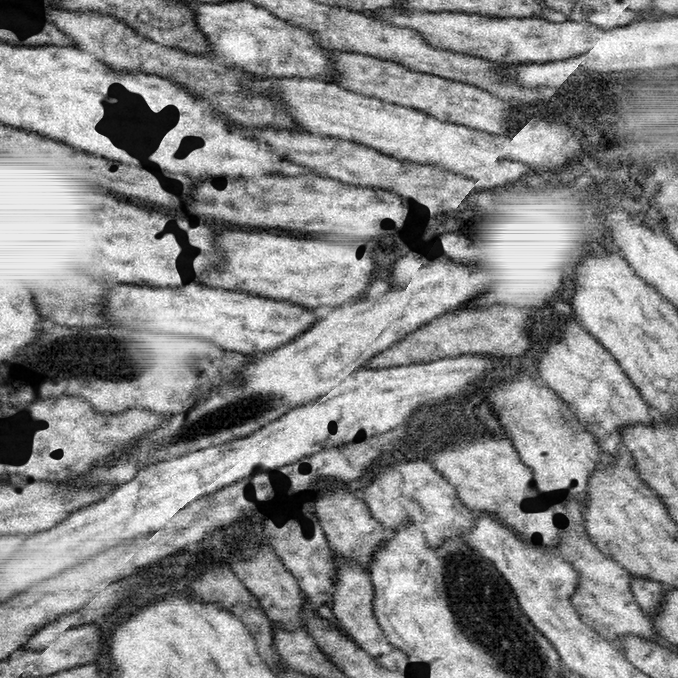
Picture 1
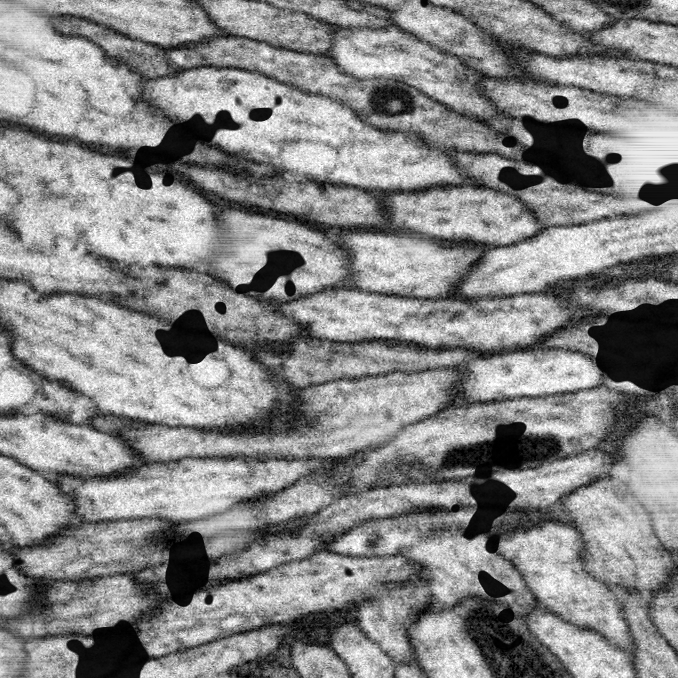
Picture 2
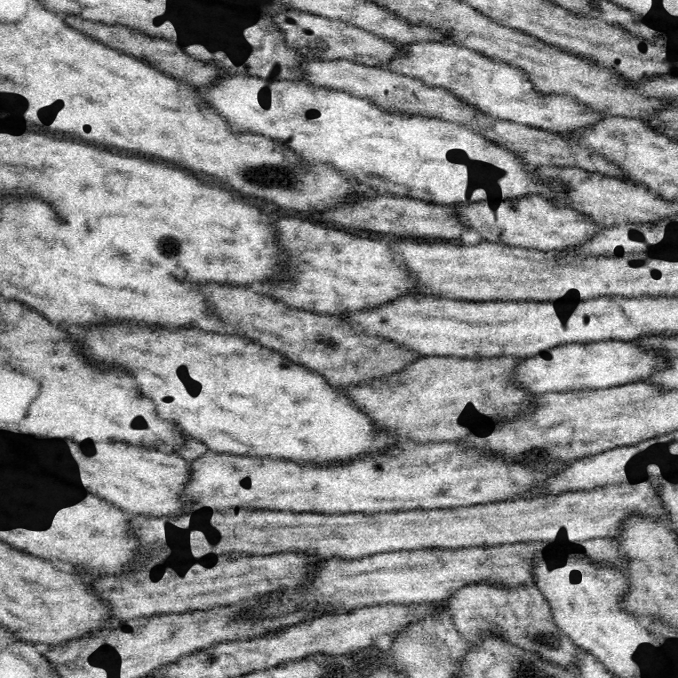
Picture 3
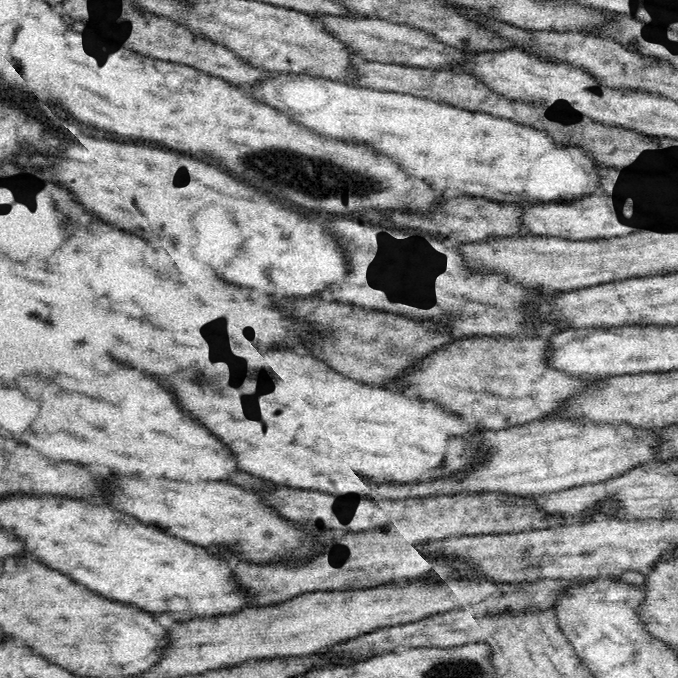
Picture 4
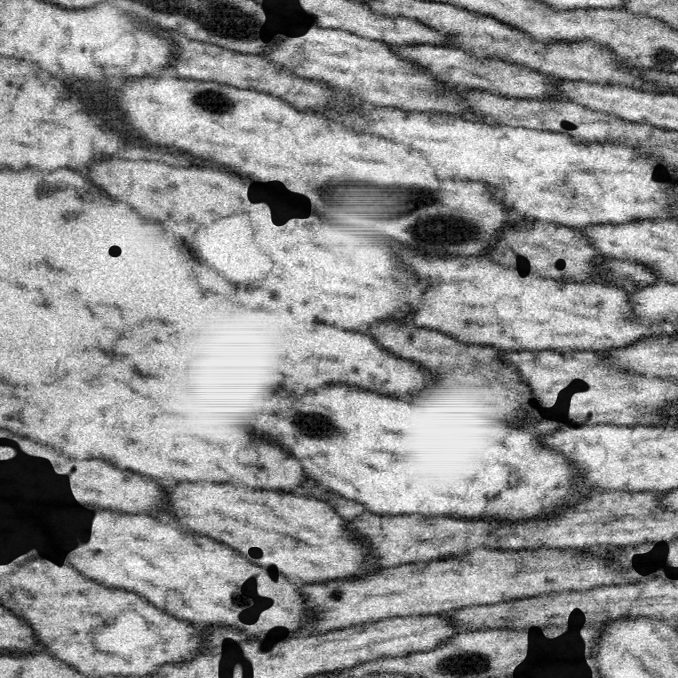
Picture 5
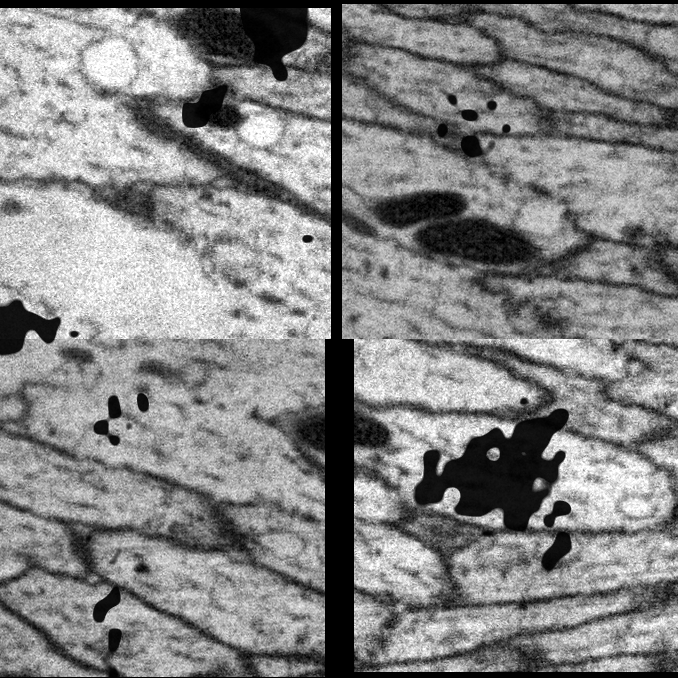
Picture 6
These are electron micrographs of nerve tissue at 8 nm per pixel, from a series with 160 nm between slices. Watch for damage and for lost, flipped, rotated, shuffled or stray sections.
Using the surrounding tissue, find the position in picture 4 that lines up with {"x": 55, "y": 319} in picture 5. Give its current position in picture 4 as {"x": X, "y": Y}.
{"x": 65, "y": 331}

